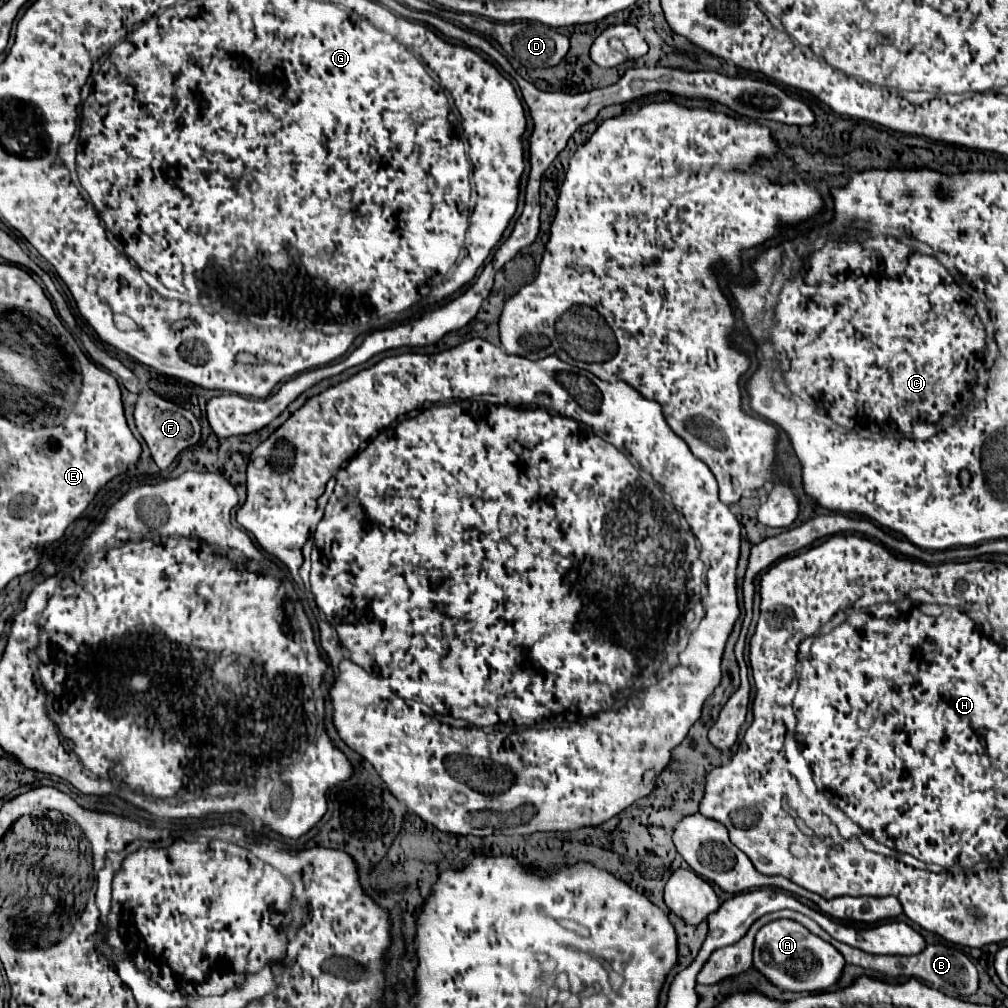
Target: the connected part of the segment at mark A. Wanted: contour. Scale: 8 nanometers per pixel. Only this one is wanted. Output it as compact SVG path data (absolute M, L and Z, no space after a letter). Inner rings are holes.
M779 919L759 929L755 939L753 965L783 991L821 991L829 989L839 979L845 959L831 943L813 935L801 923Z

